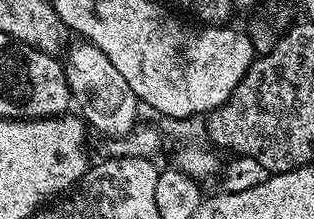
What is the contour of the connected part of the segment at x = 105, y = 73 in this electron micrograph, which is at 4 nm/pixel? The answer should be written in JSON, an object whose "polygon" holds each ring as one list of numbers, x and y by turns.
{"polygon":[[76,40,76,43,69,45,66,50,68,59,63,59,64,75,68,81,68,90,71,92,75,105,80,105,79,117,93,131,105,134,105,139,125,138,131,130,138,125,141,103,136,101,130,84,118,73,118,68,110,64,106,52,99,50,93,42]]}

